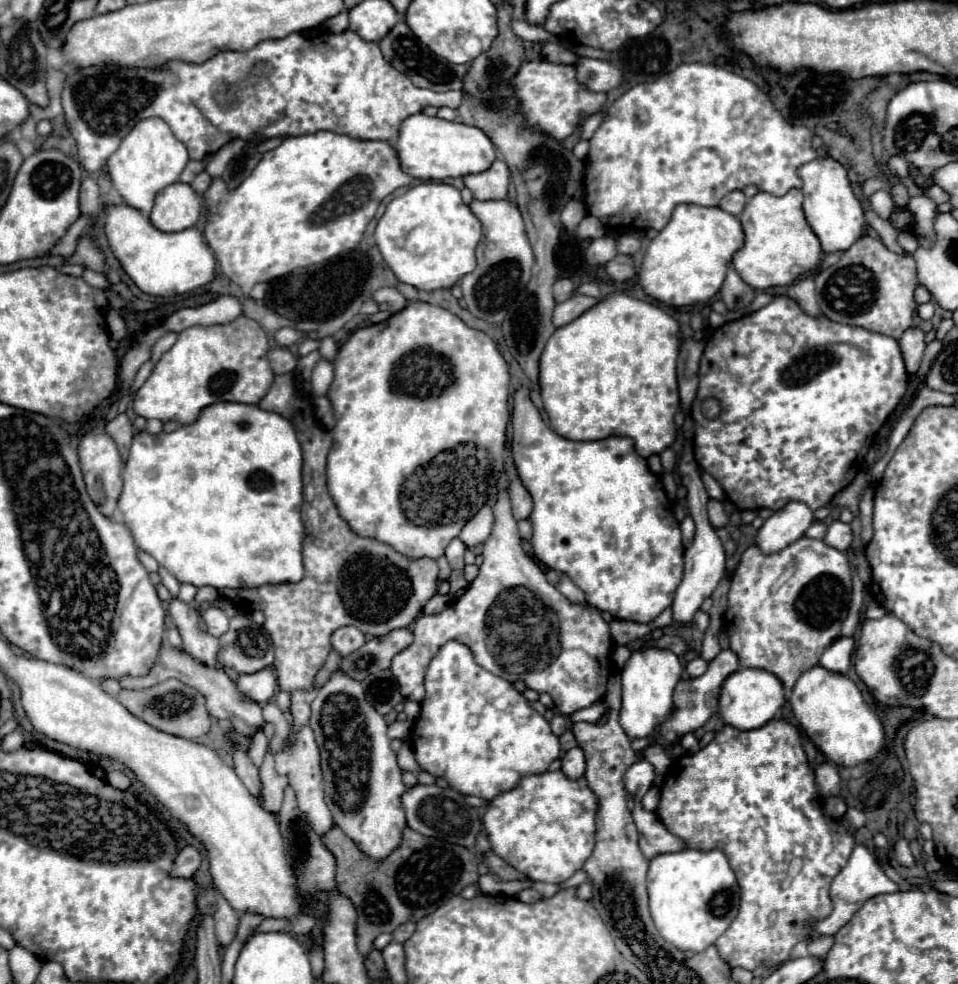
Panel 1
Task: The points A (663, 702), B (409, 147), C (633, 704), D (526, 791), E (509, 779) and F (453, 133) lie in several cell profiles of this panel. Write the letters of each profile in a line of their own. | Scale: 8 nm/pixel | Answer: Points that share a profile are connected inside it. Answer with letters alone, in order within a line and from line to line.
A C
B F
D
E

